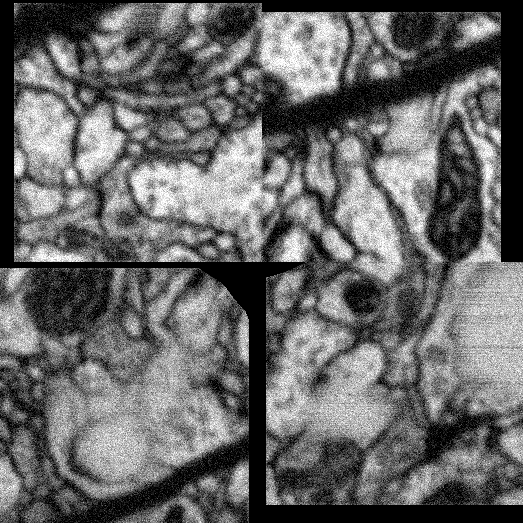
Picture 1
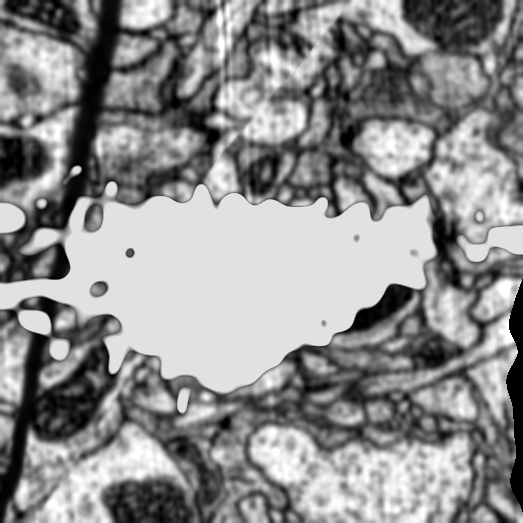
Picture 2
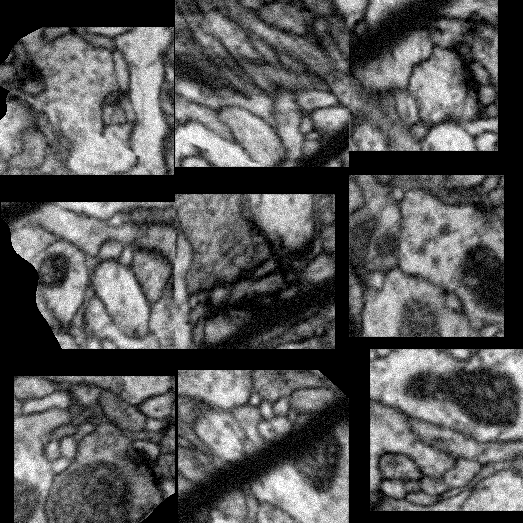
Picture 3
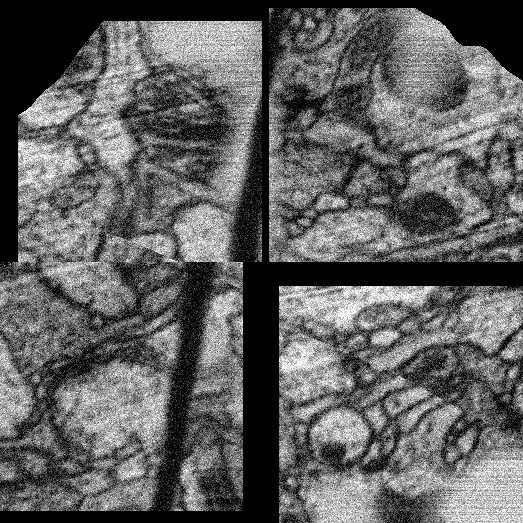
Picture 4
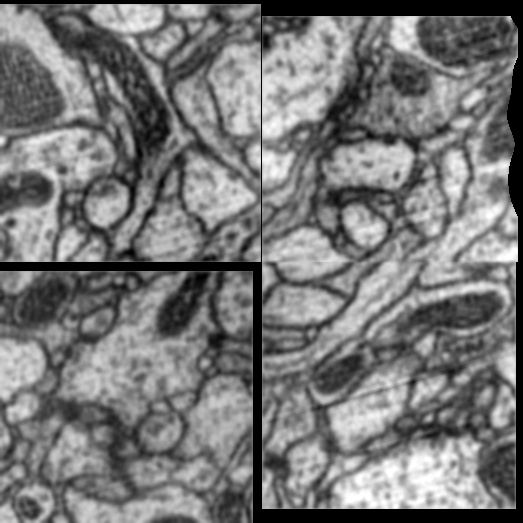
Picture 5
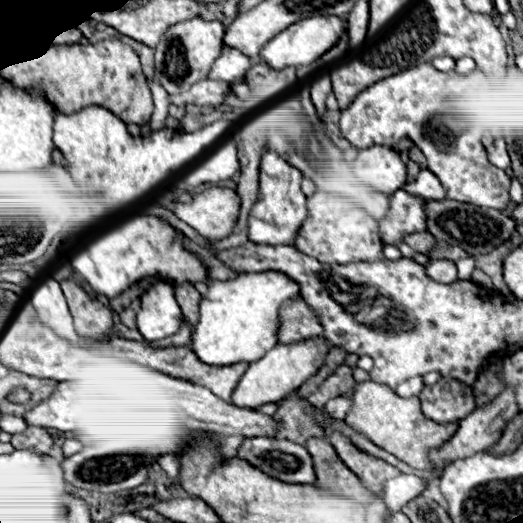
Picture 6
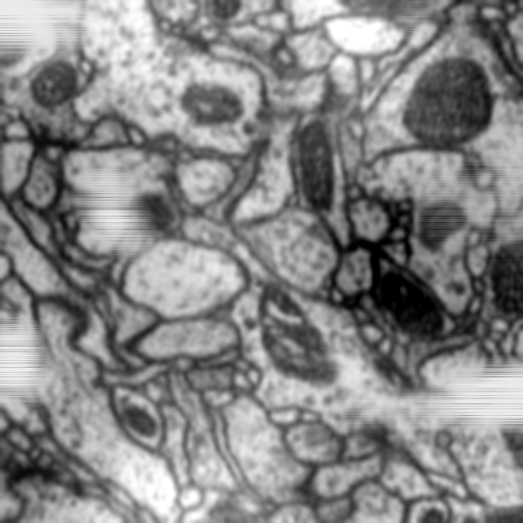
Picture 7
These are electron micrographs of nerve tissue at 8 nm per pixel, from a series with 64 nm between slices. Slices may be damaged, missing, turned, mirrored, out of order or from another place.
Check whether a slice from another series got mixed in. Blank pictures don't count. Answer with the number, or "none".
none

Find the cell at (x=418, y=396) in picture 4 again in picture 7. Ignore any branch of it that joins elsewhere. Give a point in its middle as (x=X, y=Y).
(x=356, y=275)

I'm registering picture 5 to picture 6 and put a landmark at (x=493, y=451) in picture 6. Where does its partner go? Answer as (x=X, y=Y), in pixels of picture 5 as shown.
(x=140, y=497)

